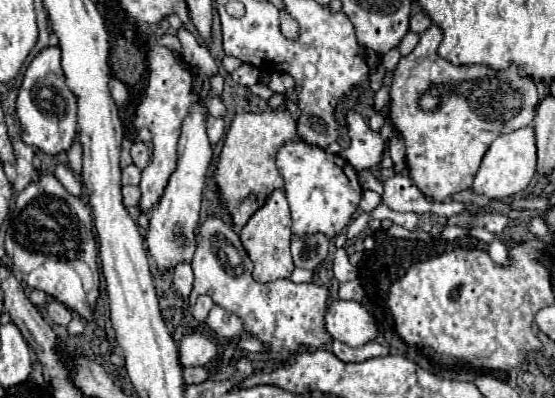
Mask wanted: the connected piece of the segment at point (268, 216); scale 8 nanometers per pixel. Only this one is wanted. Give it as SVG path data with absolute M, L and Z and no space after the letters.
M274 189L266 203L248 219L248 223L240 231L240 239L244 249L248 251L250 259L254 261L254 279L260 283L270 283L282 277L290 277L294 271L294 263L290 257L290 237L292 237L292 221L290 221L290 207L282 189Z

